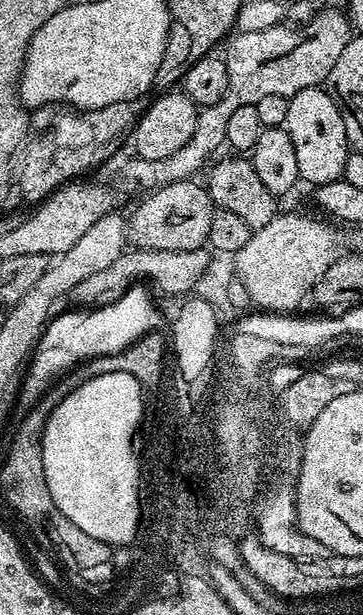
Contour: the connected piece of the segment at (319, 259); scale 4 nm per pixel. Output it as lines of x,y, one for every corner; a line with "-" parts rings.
280,213
265,227
256,229
241,250
232,256
236,278
251,297
262,301
269,311
283,311
288,307
287,296
294,289
314,286
332,263
337,252
331,246
331,233
325,224
297,213

